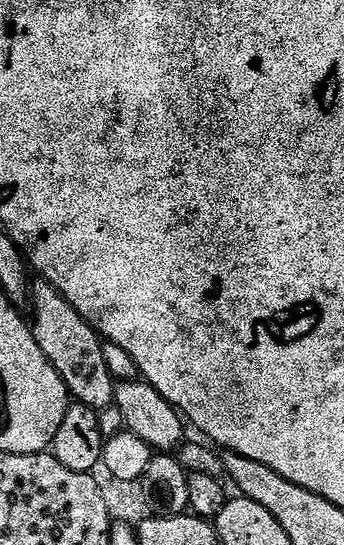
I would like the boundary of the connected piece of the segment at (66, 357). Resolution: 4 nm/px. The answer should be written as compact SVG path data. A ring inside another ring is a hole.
M39 278L31 281L28 290L28 304L32 308L30 327L42 354L58 370L62 382L68 388L69 397L75 403L85 404L97 410L111 409L114 390L118 381L106 367L105 341L84 321L82 314L66 302L66 298L54 285Z

